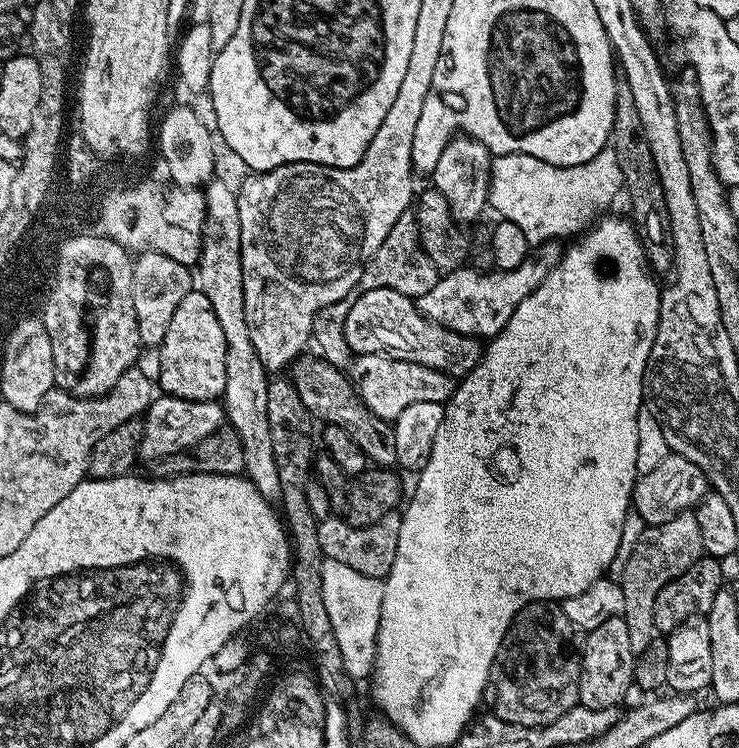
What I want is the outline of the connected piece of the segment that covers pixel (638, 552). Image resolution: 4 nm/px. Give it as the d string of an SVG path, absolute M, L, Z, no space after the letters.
M691 511L670 516L665 524L653 524L645 527L640 540L634 546L634 552L626 564L625 573L618 581L626 598L624 607L624 621L626 630L630 630L630 646L633 653L640 653L650 646L650 642L657 635L654 626L654 598L662 586L674 582L678 574L690 570L694 562L698 562L705 555L702 546L702 530L698 530L698 522Z

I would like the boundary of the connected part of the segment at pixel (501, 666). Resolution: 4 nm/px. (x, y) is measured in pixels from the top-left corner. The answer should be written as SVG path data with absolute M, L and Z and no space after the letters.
M541 602L538 604L527 604L518 615L516 615L511 624L508 625L506 634L502 638L502 646L498 646L496 662L492 665L492 674L490 677L490 700L492 696L491 711L500 720L505 720L511 724L520 724L523 728L540 728L543 724L554 722L554 718L562 718L572 708L580 704L580 656L578 655L578 644L572 641L574 629L571 622L566 618L563 607L556 602Z

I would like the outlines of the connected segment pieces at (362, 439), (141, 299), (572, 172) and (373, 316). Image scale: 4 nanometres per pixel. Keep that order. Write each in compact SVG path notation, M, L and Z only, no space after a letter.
M301 355L290 368L291 382L297 388L305 410L312 418L317 421L320 419L321 425L342 426L342 430L346 430L346 434L350 434L350 438L354 438L358 450L362 450L365 461L369 465L391 469L398 458L398 450L394 446L392 424L386 420L379 420L361 402L349 377L341 369L333 366L327 358L308 355Z
M141 252L132 261L132 297L134 298L134 314L138 318L138 334L140 343L145 349L159 349L160 343L166 338L166 330L170 330L170 318L174 318L174 310L182 303L182 298L186 298L188 292L193 291L194 276L190 273L189 265L182 262L174 262L161 252Z
M609 146L603 148L590 162L578 166L554 166L534 158L530 154L506 154L492 161L492 175L488 177L488 202L491 211L497 212L500 220L509 220L526 234L529 245L539 246L559 241L559 236L575 237L597 219L596 212L603 213L621 195L624 187L621 167L615 157L615 150Z
M381 287L360 292L348 304L348 313L344 316L344 343L353 354L382 354L402 362L430 366L453 378L467 376L482 355L482 344L477 337L462 336L427 320L413 297Z

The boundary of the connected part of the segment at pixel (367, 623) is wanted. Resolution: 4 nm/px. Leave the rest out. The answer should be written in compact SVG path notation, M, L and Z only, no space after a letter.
M325 558L322 564L322 595L334 636L338 641L343 667L356 682L371 675L376 659L377 630L380 625L380 600L383 581L365 577L350 566Z

